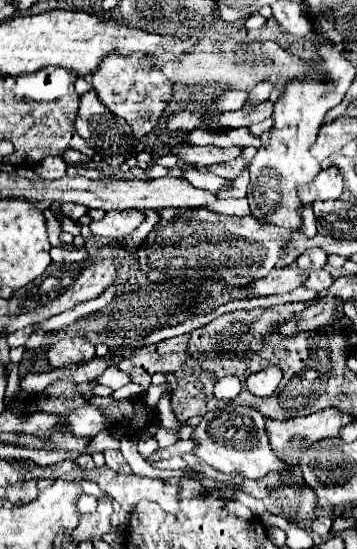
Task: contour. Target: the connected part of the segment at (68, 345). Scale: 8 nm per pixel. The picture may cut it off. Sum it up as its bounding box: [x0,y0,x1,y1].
[47,337,95,367]

